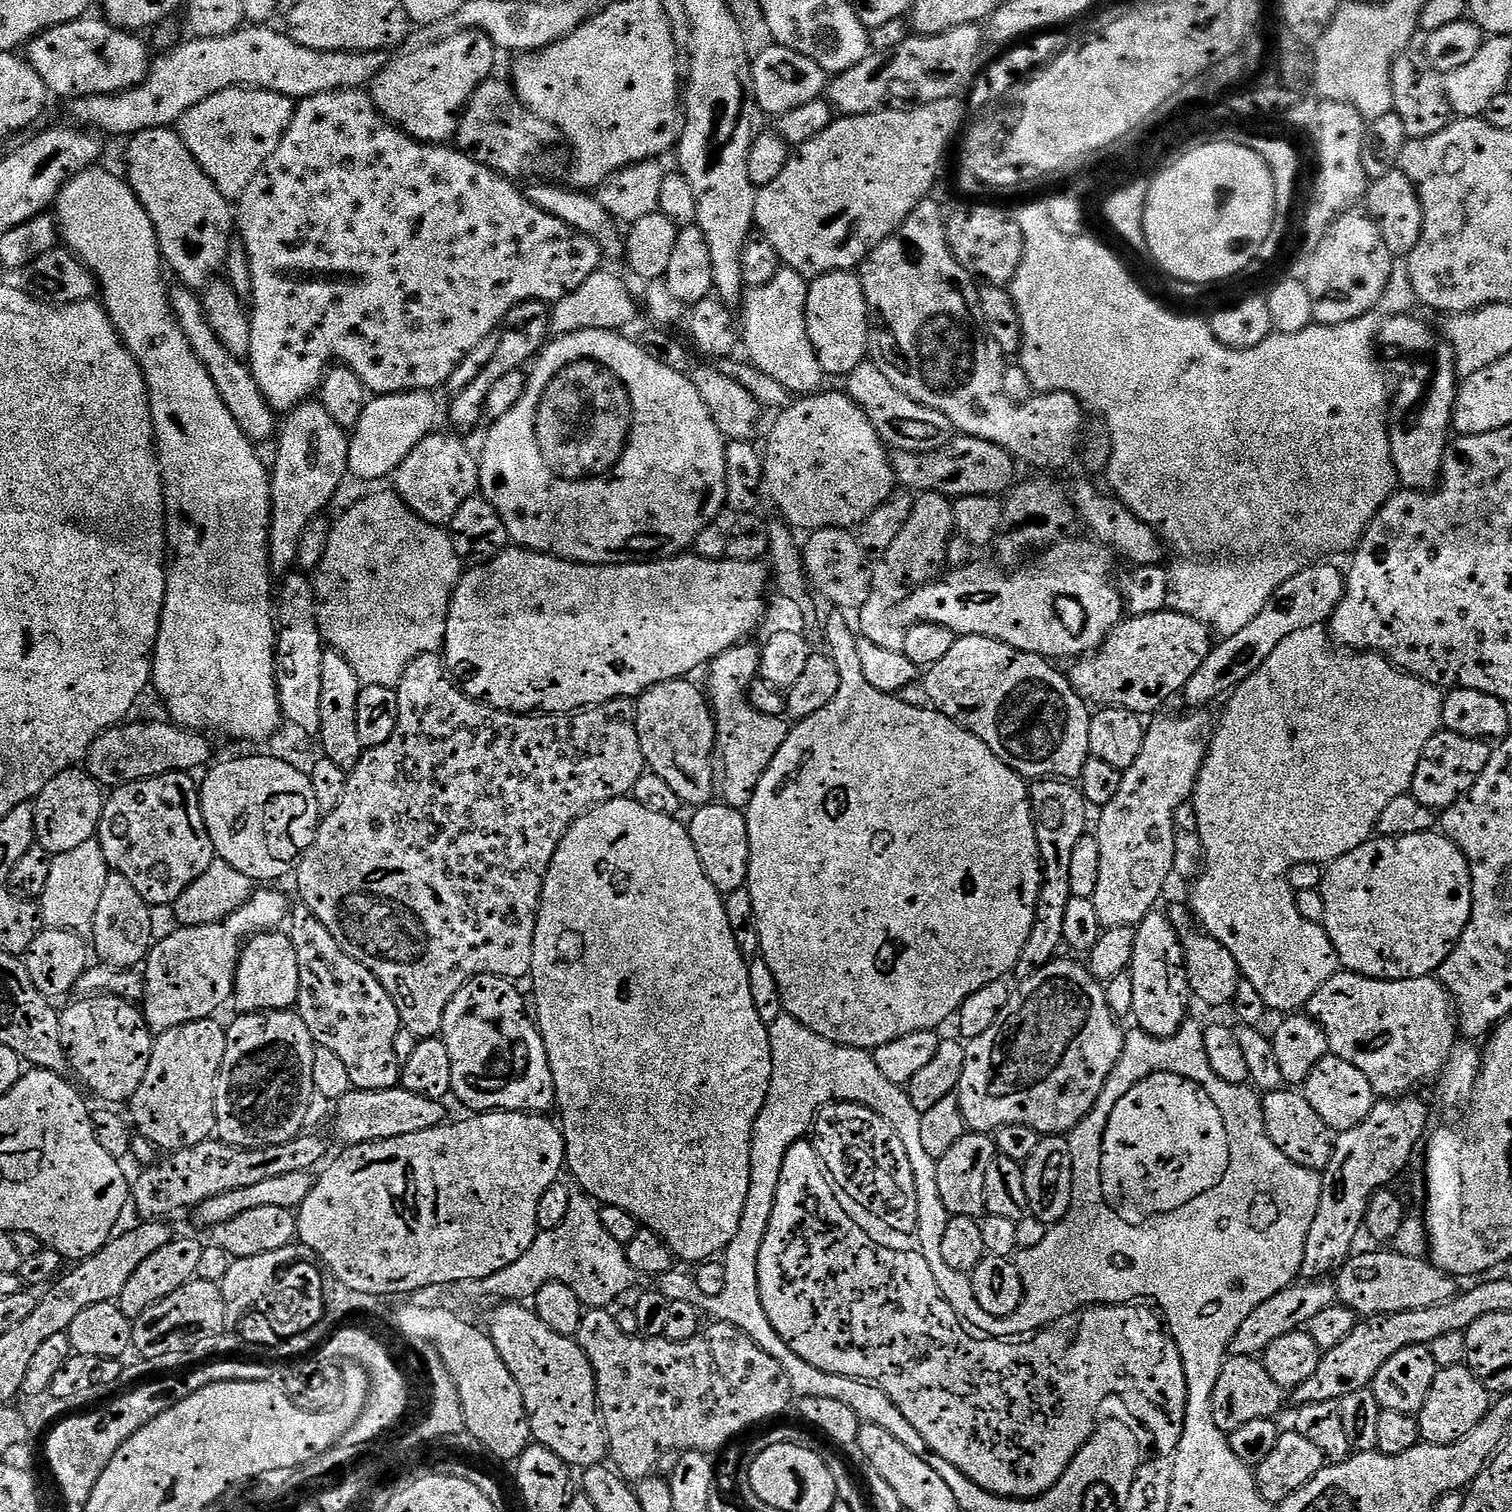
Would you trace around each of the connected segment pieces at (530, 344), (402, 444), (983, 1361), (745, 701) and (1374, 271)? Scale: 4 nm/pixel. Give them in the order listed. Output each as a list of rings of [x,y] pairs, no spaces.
[[[527,300],[519,308],[512,309],[510,313],[511,320],[512,329],[503,333],[498,350],[494,353],[494,358],[491,358],[490,362],[486,363],[485,369],[478,374],[478,378],[475,378],[468,386],[453,395],[452,420],[460,428],[472,428],[480,419],[485,419],[485,408],[487,406],[487,398],[490,397],[490,390],[506,374],[523,369],[529,362],[535,361],[536,357],[544,351],[544,345],[549,343],[550,308],[545,301]]]
[[[431,391],[389,392],[369,399],[349,442],[349,473],[368,480],[391,477],[403,460],[437,427],[436,400]]]
[[[840,1212],[840,1232],[800,1232],[795,1226],[776,1227],[769,1226],[766,1230],[766,1238],[762,1242],[762,1250],[758,1256],[758,1284],[760,1286],[758,1293],[760,1302],[758,1304],[777,1334],[786,1340],[796,1340],[795,1352],[806,1363],[810,1363],[824,1372],[839,1369],[839,1376],[875,1382],[891,1396],[894,1403],[902,1410],[904,1417],[916,1427],[917,1437],[921,1441],[924,1439],[946,1463],[953,1464],[951,1466],[953,1469],[965,1474],[986,1491],[1003,1497],[1039,1498],[1055,1487],[1064,1471],[1071,1465],[1071,1460],[1078,1455],[1083,1444],[1091,1438],[1094,1425],[1098,1420],[1097,1413],[1091,1412],[1087,1408],[1086,1402],[1081,1402],[1078,1399],[1078,1394],[1074,1394],[1074,1390],[1070,1390],[1070,1382],[1067,1380],[1062,1366],[1062,1354],[1066,1354],[1070,1342],[1080,1341],[1081,1328],[1084,1327],[1084,1324],[1098,1328],[1096,1334],[1098,1334],[1098,1338],[1102,1338],[1102,1342],[1122,1342],[1122,1324],[1114,1322],[1112,1314],[1108,1320],[1104,1318],[1106,1312],[1122,1310],[1122,1302],[1100,1304],[1096,1308],[1090,1309],[1089,1312],[1073,1315],[1069,1319],[1069,1322],[1071,1321],[1068,1330],[1069,1336],[1062,1329],[1056,1328],[1060,1326],[1048,1326],[1043,1330],[1031,1333],[1027,1338],[984,1340],[977,1335],[973,1340],[968,1340],[968,1336],[964,1336],[964,1332],[960,1332],[963,1319],[952,1320],[952,1328],[916,1328],[916,1316],[900,1316],[900,1312],[896,1312],[896,1308],[892,1308],[892,1304],[888,1304],[888,1300],[884,1300],[884,1296],[888,1296],[888,1292],[884,1292],[884,1276],[880,1276],[880,1272],[876,1272],[876,1252],[872,1252],[872,1244],[868,1244],[868,1236],[864,1236],[864,1232],[860,1232],[860,1228],[856,1228],[856,1224],[852,1224],[852,1220],[848,1220],[848,1216],[844,1216],[844,1212]]]
[[[752,642],[737,644],[711,661],[712,673],[706,683],[716,717],[722,756],[724,752],[722,776],[728,779],[734,791],[743,794],[751,794],[756,789],[766,766],[770,766],[774,754],[778,754],[782,742],[786,742],[790,727],[787,719],[763,713],[750,702],[749,692],[760,671],[760,655],[761,649],[757,645],[755,648]]]
[[[1351,210],[1342,213],[1330,226],[1326,238],[1322,239],[1322,246],[1315,253],[1315,263],[1311,265],[1306,277],[1313,321],[1318,324],[1341,324],[1369,315],[1373,311],[1372,307],[1375,304],[1377,307],[1384,299],[1384,291],[1388,288],[1388,280],[1392,276],[1393,263],[1392,252],[1367,211]]]

